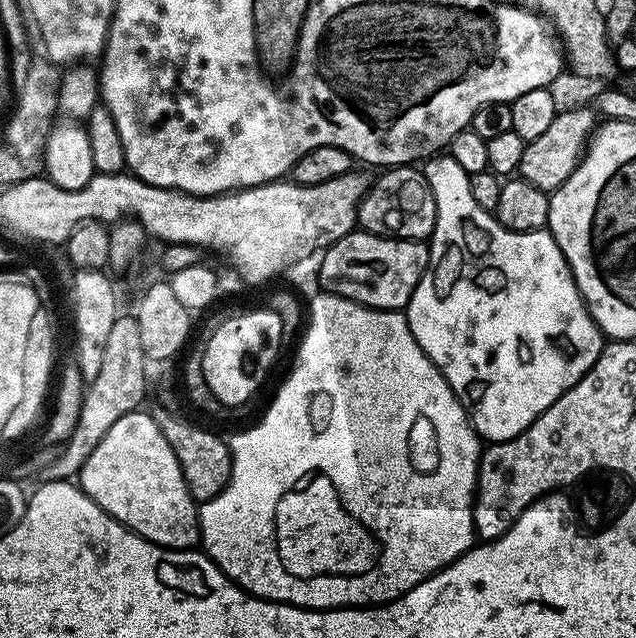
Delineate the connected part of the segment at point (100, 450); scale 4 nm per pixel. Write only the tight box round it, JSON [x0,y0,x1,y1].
[80,409,199,549]

